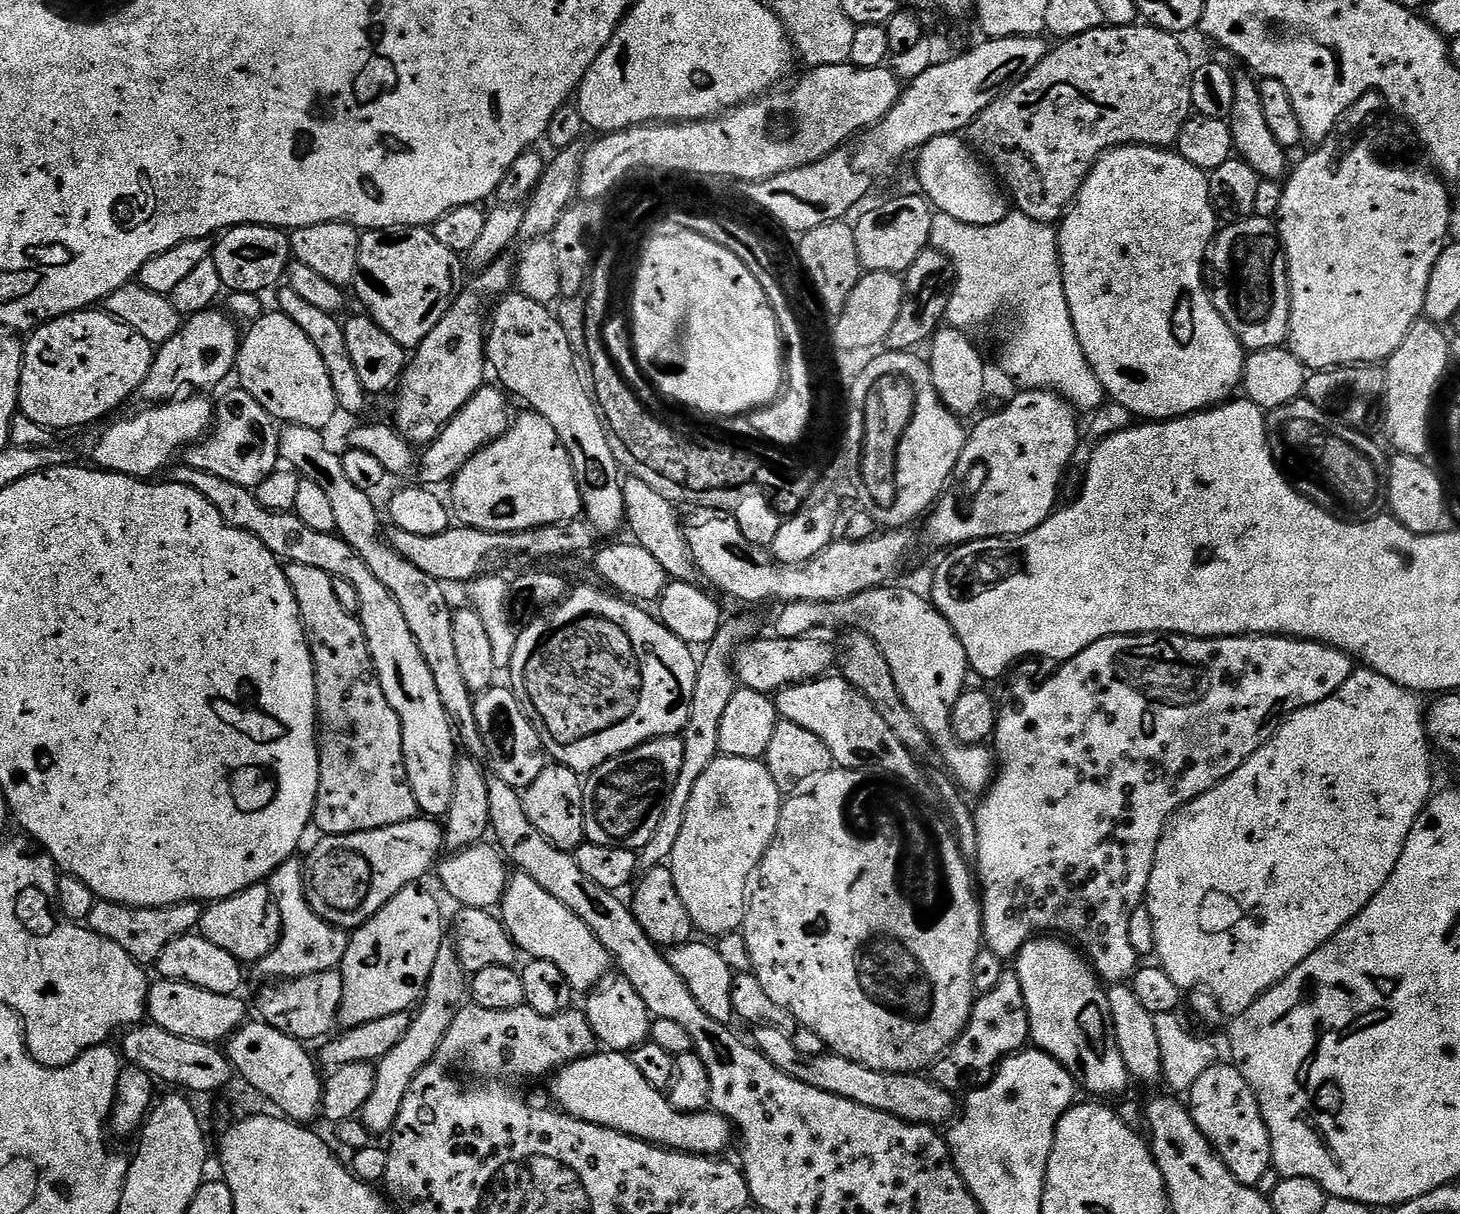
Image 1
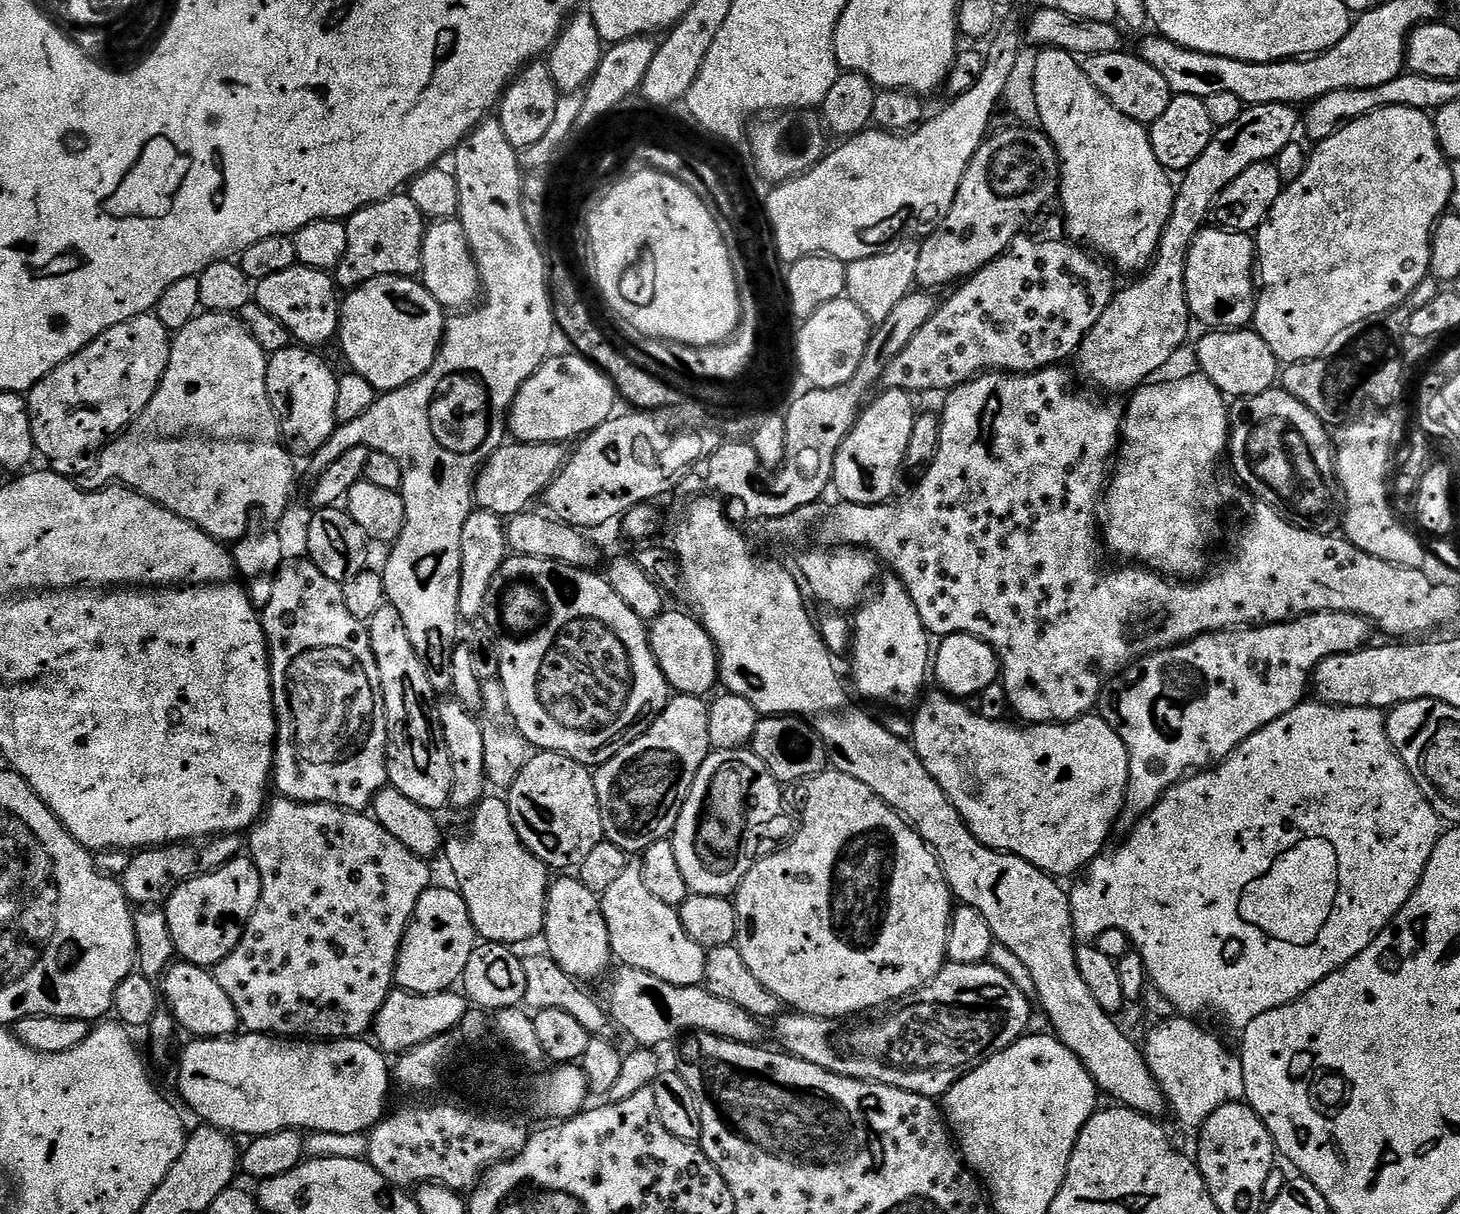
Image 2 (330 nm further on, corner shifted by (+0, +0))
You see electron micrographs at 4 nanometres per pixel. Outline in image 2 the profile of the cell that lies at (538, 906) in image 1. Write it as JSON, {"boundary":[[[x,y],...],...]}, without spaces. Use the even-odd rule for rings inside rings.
{"boundary":[[[493,794],[485,795],[471,813],[472,821],[468,824],[465,836],[447,837],[443,845],[443,855],[448,855],[448,864],[456,875],[455,887],[463,896],[476,935],[481,941],[494,944],[517,946],[541,935],[544,930],[544,911],[548,905],[548,886],[550,869],[518,838],[518,830],[514,830],[514,822],[510,818],[507,799],[500,800]]]}

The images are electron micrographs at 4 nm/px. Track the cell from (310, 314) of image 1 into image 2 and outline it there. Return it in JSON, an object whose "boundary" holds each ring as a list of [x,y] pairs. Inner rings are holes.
{"boundary":[[[298,262],[290,270],[282,270],[278,274],[270,274],[270,278],[255,281],[254,300],[262,306],[262,310],[266,310],[266,314],[274,314],[274,318],[278,318],[278,322],[290,330],[297,345],[320,350],[323,344],[331,340],[333,343],[337,339],[342,296],[329,273]]]}

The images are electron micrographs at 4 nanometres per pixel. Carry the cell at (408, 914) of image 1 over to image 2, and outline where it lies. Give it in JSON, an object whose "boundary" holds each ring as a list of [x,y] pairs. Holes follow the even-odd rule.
{"boundary":[[[429,886],[422,898],[418,898],[396,959],[395,987],[414,994],[455,989],[463,981],[466,962],[470,962],[470,954],[478,943],[476,928],[463,896],[455,887],[436,887]]]}

